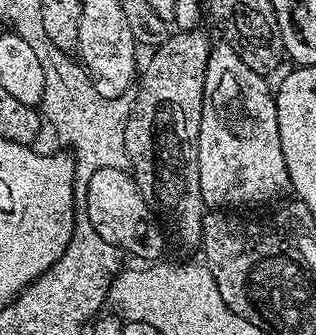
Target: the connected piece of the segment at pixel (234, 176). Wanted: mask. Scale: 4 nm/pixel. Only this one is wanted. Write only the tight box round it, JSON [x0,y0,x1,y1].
[199,42,291,208]

